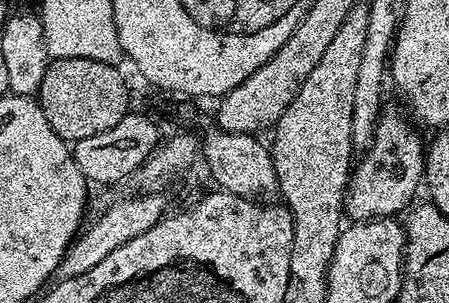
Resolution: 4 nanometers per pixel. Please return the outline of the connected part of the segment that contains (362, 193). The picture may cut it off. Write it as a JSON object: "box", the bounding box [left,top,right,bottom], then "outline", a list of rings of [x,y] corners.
{"box":[346,111,426,221],"outline":[[[381,111],[380,119],[376,121],[372,147],[355,161],[348,178],[346,216],[349,221],[395,217],[400,214],[396,212],[403,213],[413,203],[412,195],[419,188],[421,191],[426,140],[420,137],[421,129],[407,115],[404,117],[400,112],[388,111]]]}

